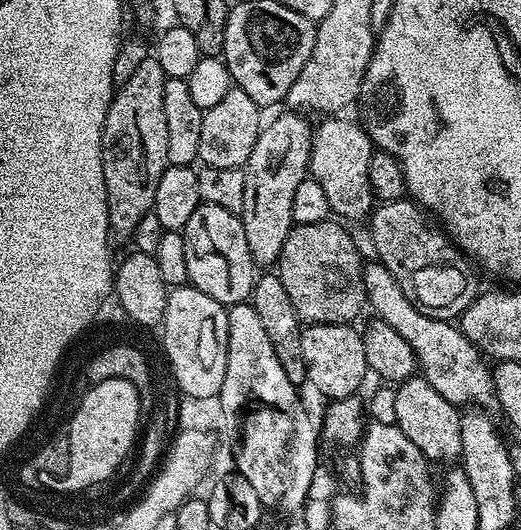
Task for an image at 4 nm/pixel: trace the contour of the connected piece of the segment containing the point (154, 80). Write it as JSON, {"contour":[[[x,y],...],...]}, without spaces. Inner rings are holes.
{"contour":[[[156,59],[144,60],[130,74],[130,82],[115,89],[106,114],[102,130],[102,170],[106,178],[108,222],[111,231],[121,232],[124,238],[131,237],[138,222],[152,211],[158,182],[169,166],[166,109],[162,102],[162,90],[166,90],[168,79]]]}

